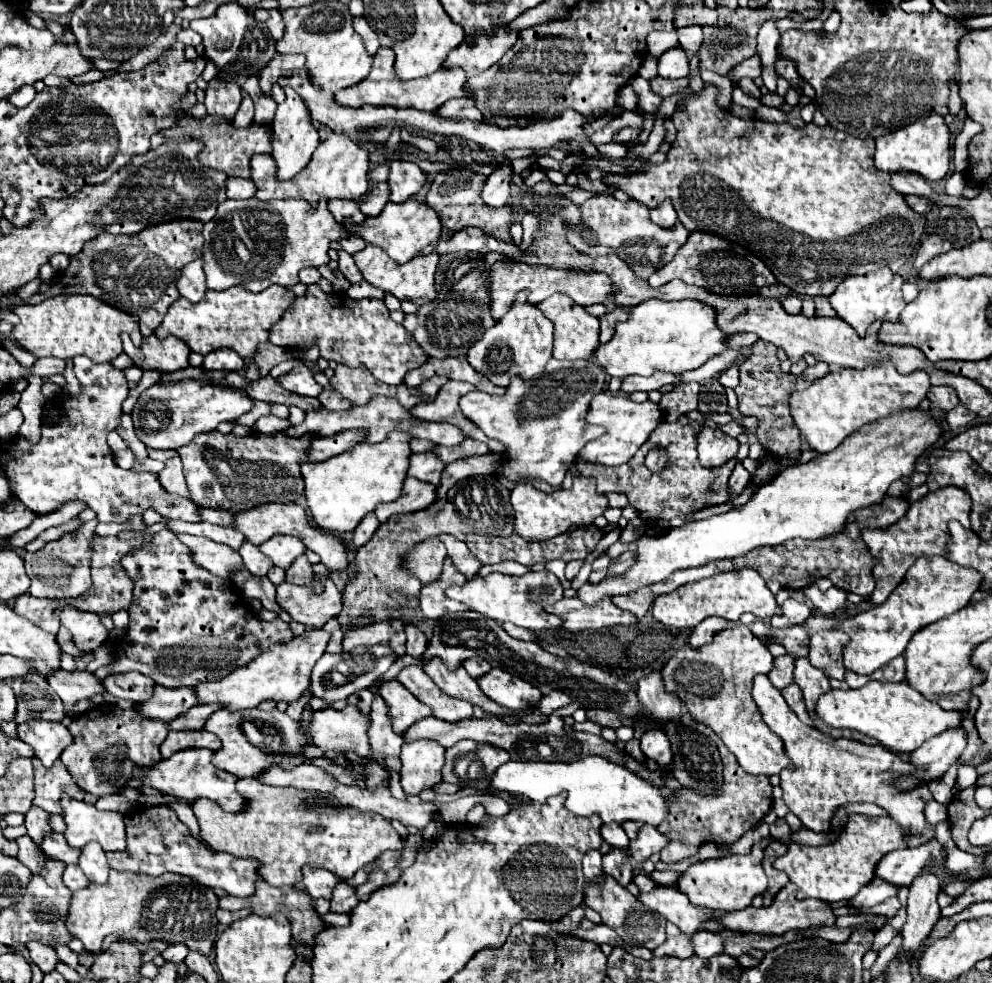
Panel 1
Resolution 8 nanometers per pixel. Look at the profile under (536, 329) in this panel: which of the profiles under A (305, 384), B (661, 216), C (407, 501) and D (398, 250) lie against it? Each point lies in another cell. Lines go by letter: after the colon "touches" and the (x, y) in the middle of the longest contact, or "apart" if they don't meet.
A: apart
B: apart
C: apart
D: apart

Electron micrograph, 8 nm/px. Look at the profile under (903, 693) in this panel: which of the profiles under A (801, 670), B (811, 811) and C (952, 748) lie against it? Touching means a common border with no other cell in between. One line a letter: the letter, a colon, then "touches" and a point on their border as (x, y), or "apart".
A: touches (817, 701)
B: touches (889, 749)
C: touches (933, 737)

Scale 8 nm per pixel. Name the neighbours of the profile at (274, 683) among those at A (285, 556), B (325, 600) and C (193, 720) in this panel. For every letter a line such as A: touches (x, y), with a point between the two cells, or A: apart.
A: apart
B: touches (314, 628)
C: touches (210, 703)

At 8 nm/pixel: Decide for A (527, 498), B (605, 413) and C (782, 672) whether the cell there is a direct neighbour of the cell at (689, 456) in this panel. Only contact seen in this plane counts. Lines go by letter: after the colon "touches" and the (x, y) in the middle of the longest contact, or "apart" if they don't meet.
A: touches (595, 483)
B: touches (625, 461)
C: apart

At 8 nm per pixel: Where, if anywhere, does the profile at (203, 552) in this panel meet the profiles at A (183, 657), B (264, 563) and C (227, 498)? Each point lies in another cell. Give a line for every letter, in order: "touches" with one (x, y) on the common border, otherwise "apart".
A: touches (200, 564)
B: touches (241, 558)
C: apart

